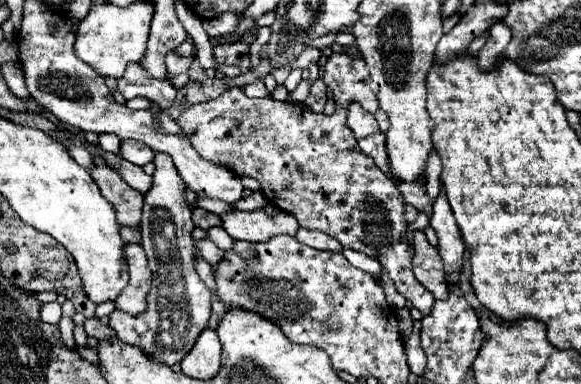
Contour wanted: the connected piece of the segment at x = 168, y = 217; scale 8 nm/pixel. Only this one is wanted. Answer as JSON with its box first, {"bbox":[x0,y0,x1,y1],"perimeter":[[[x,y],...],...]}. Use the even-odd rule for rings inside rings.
{"bbox":[109,152,211,366],"perimeter":[[[155,152],[153,164],[153,184],[151,190],[145,192],[141,222],[141,246],[147,252],[149,268],[153,272],[147,312],[143,312],[143,316],[127,316],[127,312],[115,310],[109,316],[109,326],[125,344],[135,344],[137,348],[143,348],[147,356],[155,356],[155,360],[173,366],[187,356],[199,334],[207,328],[211,316],[211,292],[195,270],[195,246],[191,236],[195,228],[193,206],[187,202],[185,184],[175,170],[171,156],[165,152]]]}

